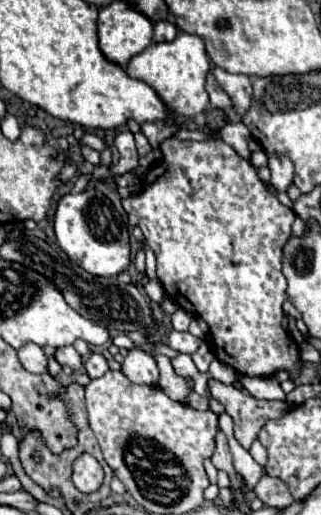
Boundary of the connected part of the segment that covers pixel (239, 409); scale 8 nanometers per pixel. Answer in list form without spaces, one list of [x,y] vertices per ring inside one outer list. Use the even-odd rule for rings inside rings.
[[[209,381],[211,395],[225,407],[225,413],[233,419],[233,435],[235,439],[249,449],[251,443],[257,439],[259,429],[269,421],[283,417],[289,405],[285,401],[261,401],[255,397],[243,395],[233,385],[225,385],[221,381]],[[251,399],[251,401],[249,401]]]

